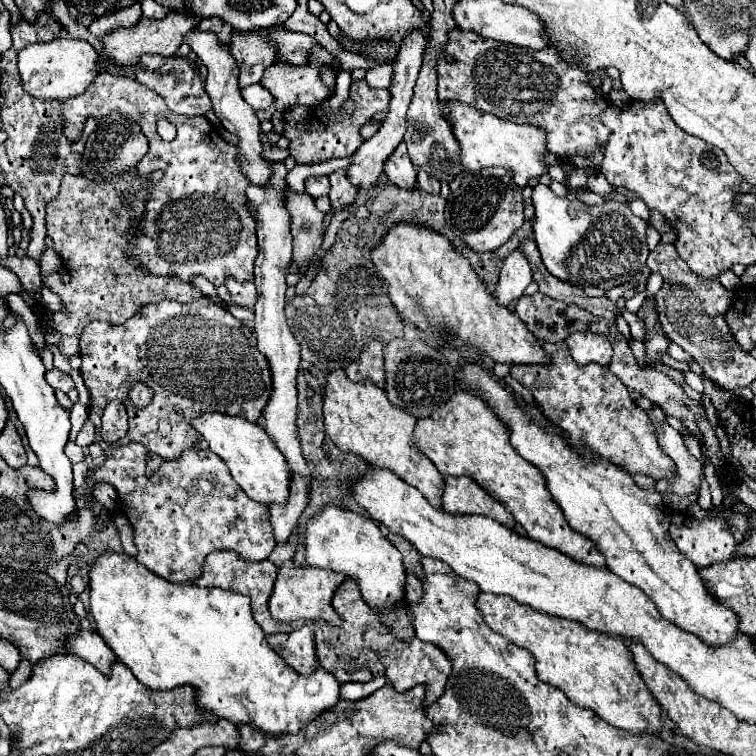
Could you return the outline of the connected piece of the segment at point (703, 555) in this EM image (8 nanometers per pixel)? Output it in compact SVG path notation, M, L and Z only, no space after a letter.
M683 513L671 515L669 535L679 547L679 551L693 561L695 567L707 567L713 563L733 559L737 541L725 527L725 519L707 517L707 519L691 519Z

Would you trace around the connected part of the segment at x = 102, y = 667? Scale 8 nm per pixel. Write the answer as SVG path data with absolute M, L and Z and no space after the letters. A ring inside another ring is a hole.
M81 631L81 635L71 637L71 653L95 665L103 675L111 675L111 663L117 663L115 653L95 631Z

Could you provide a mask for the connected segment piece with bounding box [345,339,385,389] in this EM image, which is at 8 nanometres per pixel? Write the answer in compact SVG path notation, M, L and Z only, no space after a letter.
M371 341L365 351L361 353L361 357L351 363L345 369L347 377L351 381L361 381L361 379L369 379L371 383L375 383L377 387L385 389L385 369L383 369L383 345L379 341Z

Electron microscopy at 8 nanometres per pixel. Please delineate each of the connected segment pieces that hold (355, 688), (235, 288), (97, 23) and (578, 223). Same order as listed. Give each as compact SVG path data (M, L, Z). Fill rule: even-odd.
M375 677L367 683L345 683L345 685L341 685L341 697L349 701L359 701L371 695L379 687L383 687L385 683L387 683L385 677Z
M227 279L225 285L231 291L231 297L233 297L235 305L241 305L241 307L247 307L247 309L255 307L255 303L257 303L257 289L255 289L253 281L239 283L235 279Z
M135 3L135 5L129 5L129 7L117 9L117 11L113 11L113 13L109 13L109 15L103 15L103 17L93 19L87 29L89 29L89 33L93 33L95 37L103 37L105 33L131 27L131 25L135 25L139 19L141 19L141 5Z
M547 185L533 189L533 237L543 263L551 275L571 285L593 285L611 289L629 283L645 265L649 255L645 231L647 223L631 213L625 203L603 201L601 205L585 205L575 195L559 197Z

